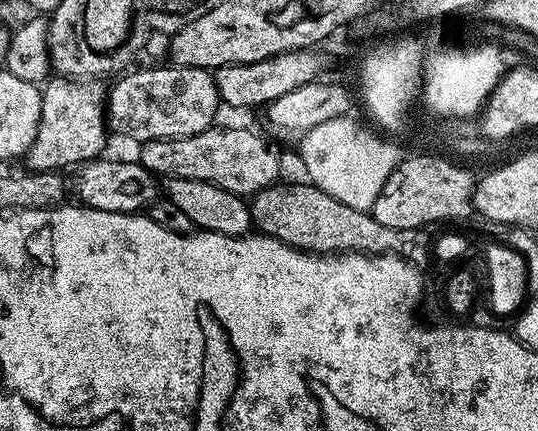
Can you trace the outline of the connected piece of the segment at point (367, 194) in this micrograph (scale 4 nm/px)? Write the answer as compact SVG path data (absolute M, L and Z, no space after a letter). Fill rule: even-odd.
M349 115L336 117L327 123L319 123L306 133L299 141L301 161L309 172L308 180L312 184L327 191L327 195L339 199L339 203L347 203L347 207L369 211L388 177L403 160L403 152L396 140L372 128L364 129L353 119Z

